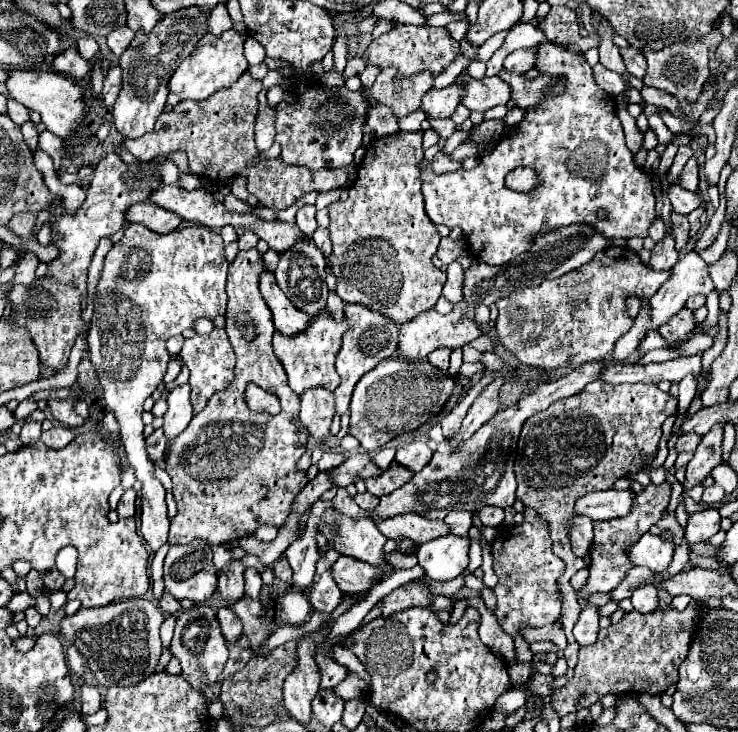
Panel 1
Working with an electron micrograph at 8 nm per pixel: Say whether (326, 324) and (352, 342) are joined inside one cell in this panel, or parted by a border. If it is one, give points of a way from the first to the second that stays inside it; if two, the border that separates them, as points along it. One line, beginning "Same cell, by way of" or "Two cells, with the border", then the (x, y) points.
Two cells, with the border (333, 391), (341, 382), (339, 374), (335, 369), (336, 356), (340, 351), (344, 334), (351, 330), (350, 321), (345, 313)

